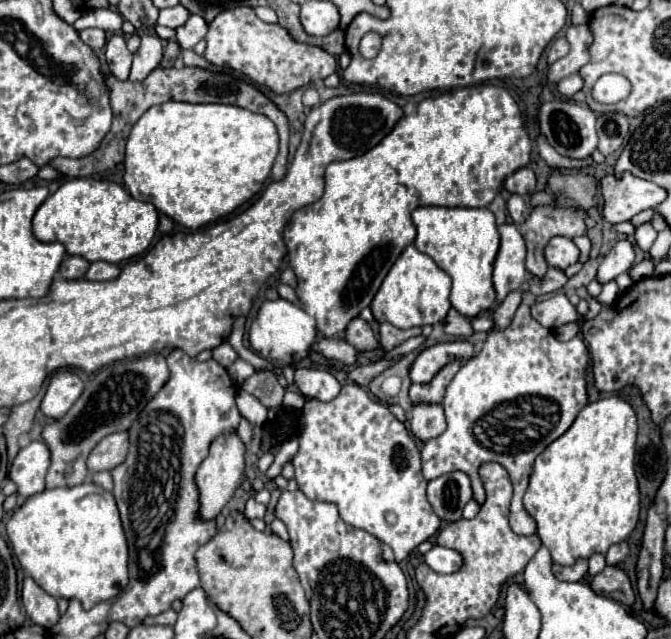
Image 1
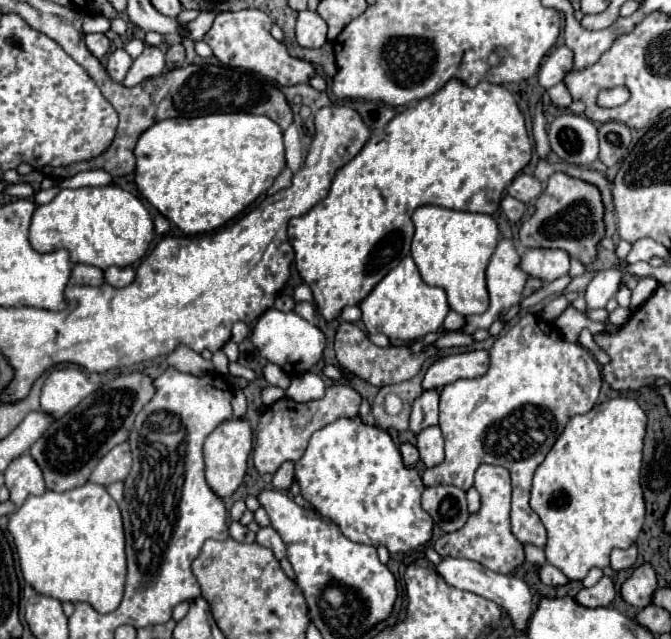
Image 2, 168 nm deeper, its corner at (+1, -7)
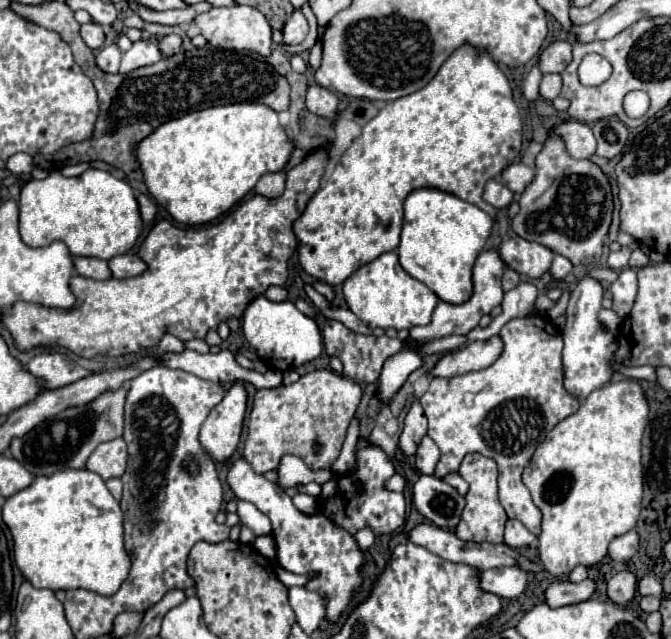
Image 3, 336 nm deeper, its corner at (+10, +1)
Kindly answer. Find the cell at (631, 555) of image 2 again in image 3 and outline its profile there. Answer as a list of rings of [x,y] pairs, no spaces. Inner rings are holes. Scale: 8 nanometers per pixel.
[[[628,531],[610,543],[608,557],[612,561],[628,561],[636,551],[638,551],[638,533]]]

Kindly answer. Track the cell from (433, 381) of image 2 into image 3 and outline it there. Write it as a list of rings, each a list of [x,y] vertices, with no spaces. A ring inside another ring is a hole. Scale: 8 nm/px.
[[[500,337],[488,341],[474,341],[458,351],[446,353],[430,371],[432,377],[456,377],[470,371],[480,371],[492,365],[502,351]]]

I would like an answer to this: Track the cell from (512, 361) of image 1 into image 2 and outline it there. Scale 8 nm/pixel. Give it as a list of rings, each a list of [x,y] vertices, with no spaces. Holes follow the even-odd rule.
[[[523,313],[517,325],[513,325],[505,335],[497,337],[489,355],[491,367],[487,375],[477,379],[461,379],[443,387],[439,397],[439,429],[443,431],[445,439],[445,461],[433,469],[425,469],[423,485],[435,487],[441,483],[455,485],[467,491],[469,487],[473,487],[473,475],[481,463],[501,465],[509,469],[512,484],[511,531],[521,543],[545,547],[545,527],[539,515],[529,507],[531,479],[537,465],[541,465],[541,461],[565,429],[567,421],[575,415],[587,413],[595,405],[603,383],[601,369],[595,357],[585,347],[561,339],[555,325],[543,321],[533,313]]]

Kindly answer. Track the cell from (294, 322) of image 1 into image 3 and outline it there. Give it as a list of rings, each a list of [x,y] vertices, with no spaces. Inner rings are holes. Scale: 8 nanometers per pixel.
[[[264,295],[256,297],[242,315],[242,331],[246,341],[256,349],[258,357],[278,371],[296,369],[322,353],[322,335],[316,321],[300,313],[292,301],[268,301]]]

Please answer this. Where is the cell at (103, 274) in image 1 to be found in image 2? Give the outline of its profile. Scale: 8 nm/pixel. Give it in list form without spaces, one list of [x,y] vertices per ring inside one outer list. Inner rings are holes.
[[[109,267],[105,271],[105,281],[113,287],[125,287],[135,281],[135,267]]]

